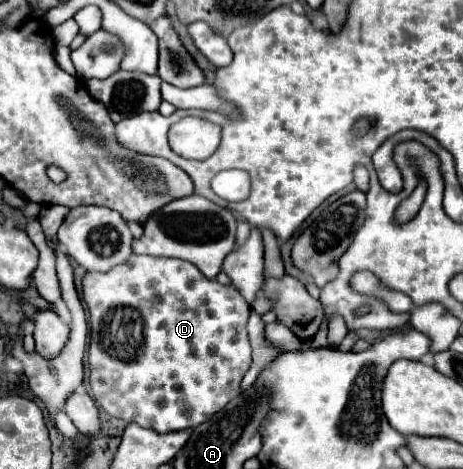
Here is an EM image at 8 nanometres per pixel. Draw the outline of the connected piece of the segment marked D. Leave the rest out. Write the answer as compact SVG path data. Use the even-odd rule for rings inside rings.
M133 254L125 264L119 264L117 268L111 268L109 272L87 272L83 276L83 300L89 308L89 326L91 326L91 342L89 342L89 370L91 370L91 390L97 406L101 406L109 416L121 418L127 424L137 422L143 428L151 428L159 434L165 432L179 432L187 428L197 428L199 424L207 422L213 414L217 414L229 400L233 400L241 390L241 380L245 372L249 370L251 356L249 356L249 338L247 338L247 320L251 314L249 302L237 292L235 286L219 284L217 280L209 280L201 274L201 270L185 260L177 258L155 258L155 256L137 256Z

